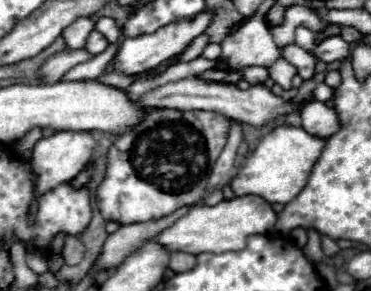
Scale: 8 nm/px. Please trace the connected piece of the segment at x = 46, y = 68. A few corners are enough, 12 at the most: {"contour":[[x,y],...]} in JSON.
{"contour":[[68,50],[50,56],[40,68],[46,84],[58,82],[70,68],[94,56]]}

